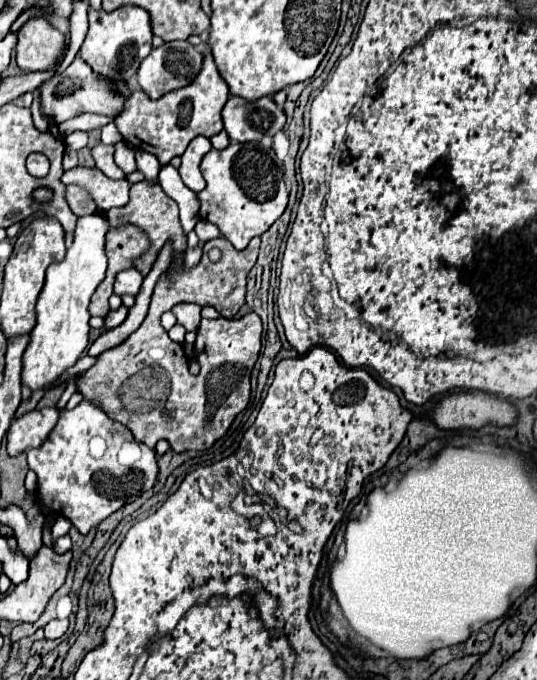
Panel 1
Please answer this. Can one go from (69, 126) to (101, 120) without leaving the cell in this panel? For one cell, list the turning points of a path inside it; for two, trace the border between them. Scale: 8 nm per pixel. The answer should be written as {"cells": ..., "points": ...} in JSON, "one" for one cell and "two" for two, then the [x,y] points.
{"cells":"one","points":[[85,124]]}

